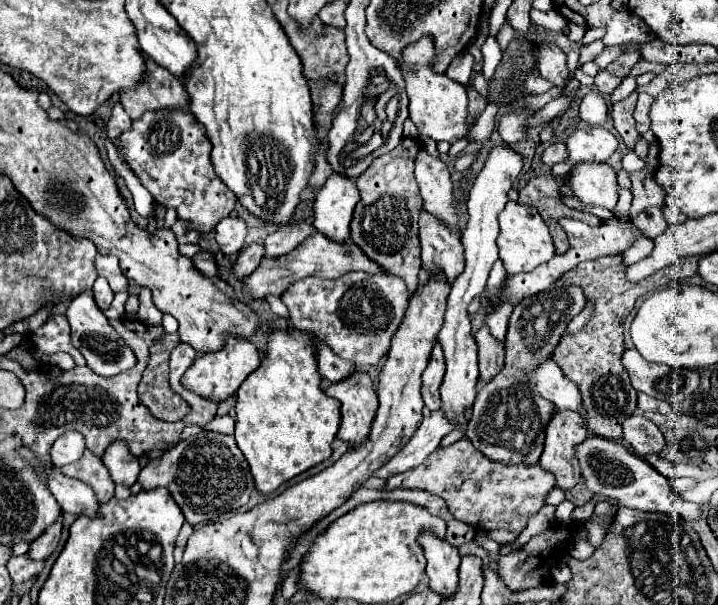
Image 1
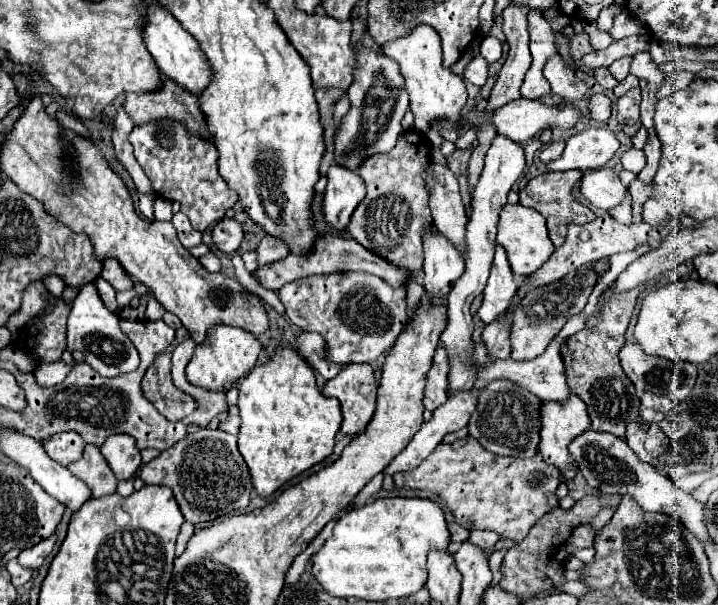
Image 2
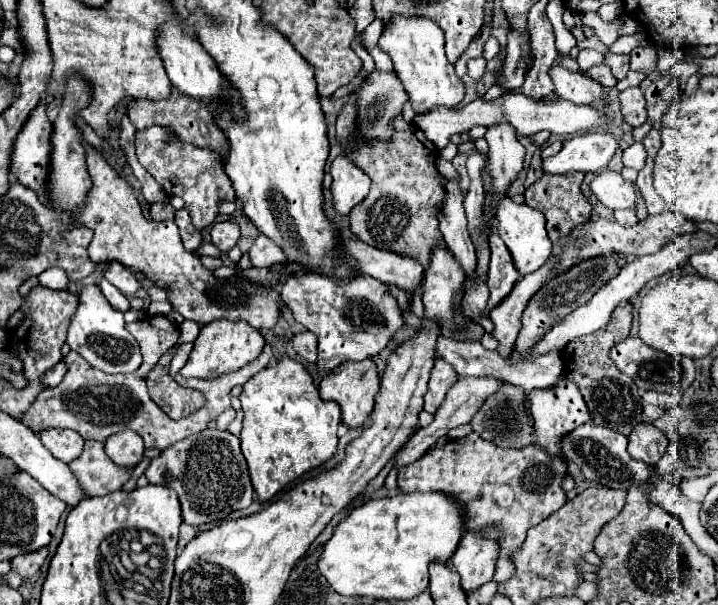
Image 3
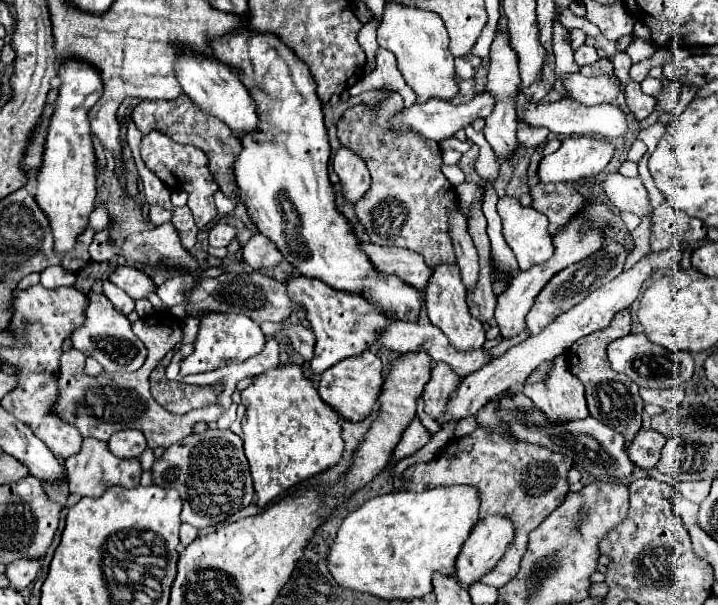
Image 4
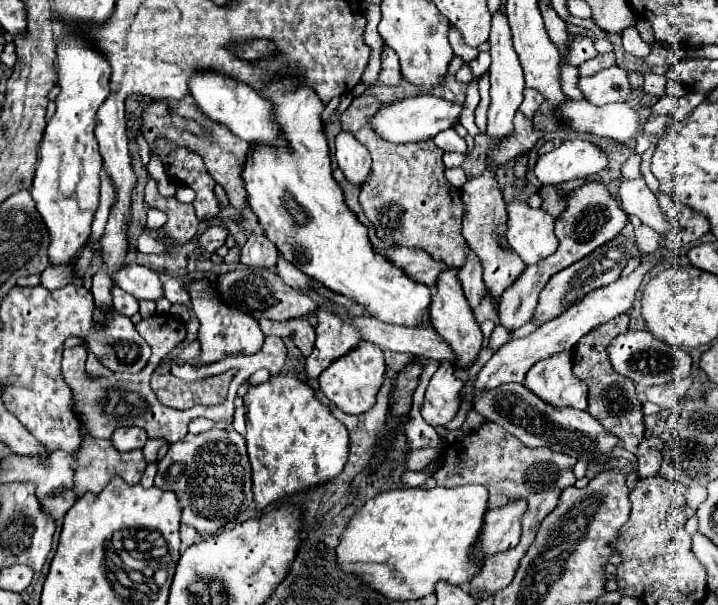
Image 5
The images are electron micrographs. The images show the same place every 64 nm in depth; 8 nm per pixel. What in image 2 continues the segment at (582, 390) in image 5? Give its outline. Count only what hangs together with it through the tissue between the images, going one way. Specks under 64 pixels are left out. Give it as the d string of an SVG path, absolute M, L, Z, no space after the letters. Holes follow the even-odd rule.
M572 394L572 400L566 400L564 404L544 402L544 416L542 416L542 430L540 430L540 454L546 460L546 464L552 464L560 470L560 480L566 484L570 480L574 480L574 476L578 472L578 466L576 466L572 454L568 452L568 444L576 436L586 432L588 426L590 426L588 412L584 408L584 402L576 394Z

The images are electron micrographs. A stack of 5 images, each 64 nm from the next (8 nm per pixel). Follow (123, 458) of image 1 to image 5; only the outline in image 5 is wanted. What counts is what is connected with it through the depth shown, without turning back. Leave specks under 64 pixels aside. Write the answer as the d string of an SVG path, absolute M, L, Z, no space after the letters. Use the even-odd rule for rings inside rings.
M118 428L110 440L118 452L130 452L130 450L142 450L148 436L140 428Z

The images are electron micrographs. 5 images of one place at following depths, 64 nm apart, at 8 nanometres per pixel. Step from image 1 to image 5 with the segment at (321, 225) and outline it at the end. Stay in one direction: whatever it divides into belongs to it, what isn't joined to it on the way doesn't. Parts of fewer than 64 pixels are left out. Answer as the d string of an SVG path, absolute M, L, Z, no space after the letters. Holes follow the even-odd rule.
M340 132L336 138L336 164L350 184L362 188L370 174L368 150L348 132Z

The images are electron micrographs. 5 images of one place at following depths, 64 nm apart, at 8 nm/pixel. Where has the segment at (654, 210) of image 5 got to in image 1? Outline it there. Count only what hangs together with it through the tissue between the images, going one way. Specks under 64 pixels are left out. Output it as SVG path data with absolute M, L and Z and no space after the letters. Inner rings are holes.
M580 162L568 172L568 186L584 204L604 206L614 212L618 202L616 172L606 162Z

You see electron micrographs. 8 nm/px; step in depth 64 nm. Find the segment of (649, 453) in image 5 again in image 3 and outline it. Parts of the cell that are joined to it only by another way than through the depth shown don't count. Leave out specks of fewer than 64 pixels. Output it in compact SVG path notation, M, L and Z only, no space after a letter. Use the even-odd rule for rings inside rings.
M648 422L636 424L628 440L630 440L628 452L632 454L632 458L642 460L650 466L654 466L660 460L660 456L664 454L668 446L668 436L662 430L658 430L654 424L648 424Z

